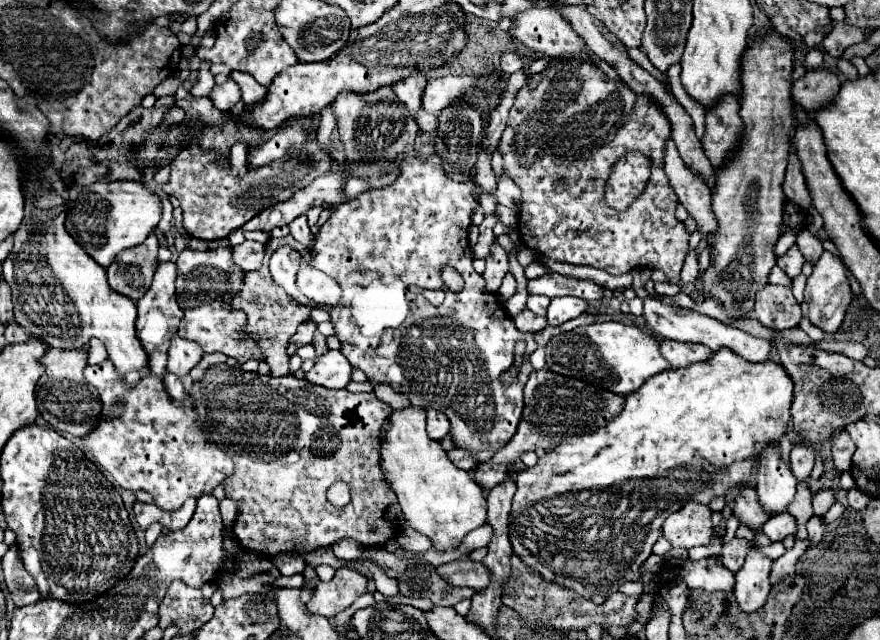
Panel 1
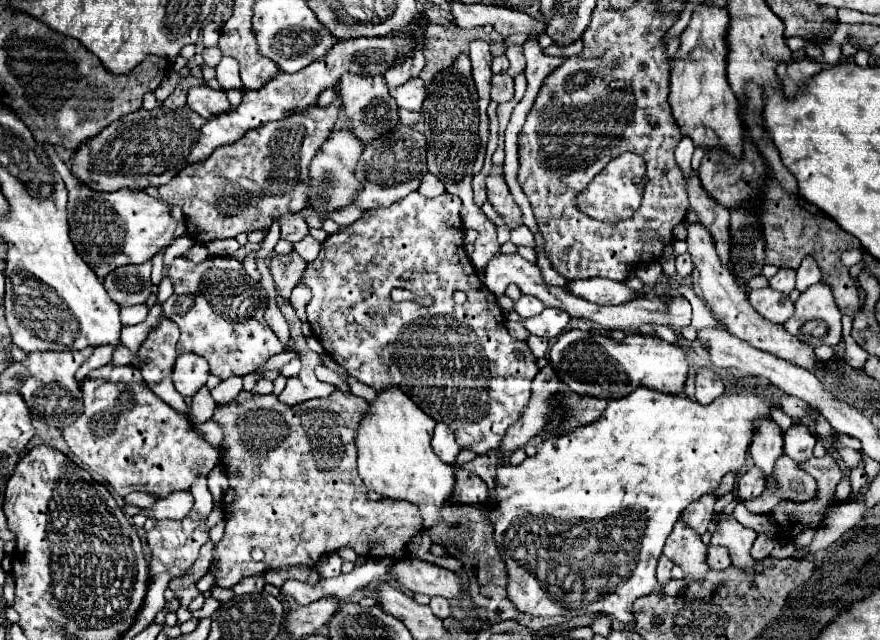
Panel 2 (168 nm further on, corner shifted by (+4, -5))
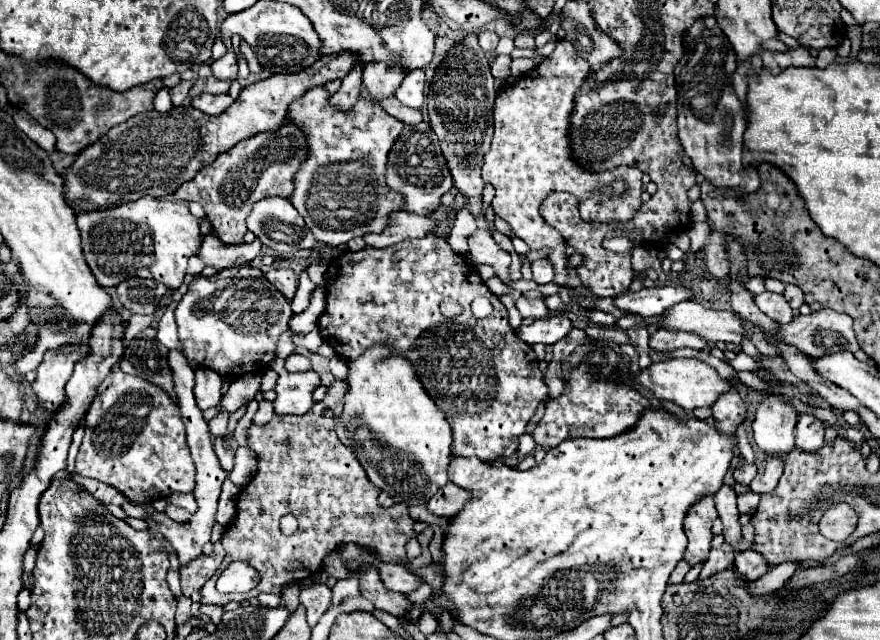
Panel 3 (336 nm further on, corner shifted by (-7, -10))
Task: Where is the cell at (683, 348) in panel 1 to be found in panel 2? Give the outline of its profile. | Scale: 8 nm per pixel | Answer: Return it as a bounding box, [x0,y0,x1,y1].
[695,368,725,404]

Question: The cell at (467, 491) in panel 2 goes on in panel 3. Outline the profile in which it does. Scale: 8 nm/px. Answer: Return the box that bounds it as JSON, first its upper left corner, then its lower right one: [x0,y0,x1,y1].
[428,483,472,517]

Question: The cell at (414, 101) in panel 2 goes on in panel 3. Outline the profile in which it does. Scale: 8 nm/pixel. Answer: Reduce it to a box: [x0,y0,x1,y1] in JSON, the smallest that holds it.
[396,69,426,109]

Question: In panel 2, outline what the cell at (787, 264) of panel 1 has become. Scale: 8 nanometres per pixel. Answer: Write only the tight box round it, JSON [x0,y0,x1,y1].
[769,268,795,294]

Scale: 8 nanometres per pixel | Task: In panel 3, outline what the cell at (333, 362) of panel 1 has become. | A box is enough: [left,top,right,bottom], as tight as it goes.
[270,357,320,415]

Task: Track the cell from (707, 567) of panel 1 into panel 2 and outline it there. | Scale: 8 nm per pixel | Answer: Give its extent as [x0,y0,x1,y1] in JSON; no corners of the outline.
[663,520,709,580]

